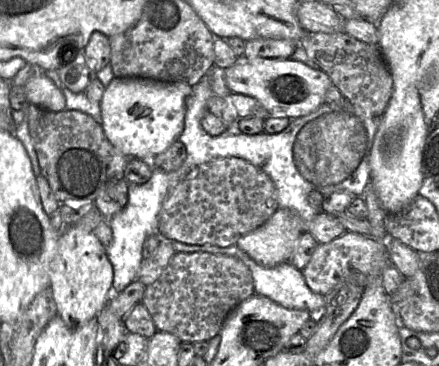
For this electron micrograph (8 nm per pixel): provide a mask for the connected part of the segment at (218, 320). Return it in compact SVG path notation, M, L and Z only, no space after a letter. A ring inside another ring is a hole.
M176 252L165 270L153 283L146 285L142 303L149 311L157 331L176 335L182 342L209 341L220 331L231 311L255 293L250 269L240 259L209 252Z

